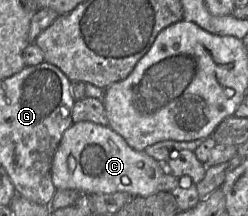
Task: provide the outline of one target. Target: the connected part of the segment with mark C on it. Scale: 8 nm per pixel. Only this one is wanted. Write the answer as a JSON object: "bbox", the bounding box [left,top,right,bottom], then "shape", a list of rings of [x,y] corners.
{"bbox":[51,122,165,197],"shape":[[[92,122],[73,123],[64,132],[53,158],[51,173],[57,190],[73,189],[87,195],[126,192],[133,197],[146,197],[159,192],[159,182],[165,174],[157,160],[144,151],[132,149],[124,138],[109,126]]]}

